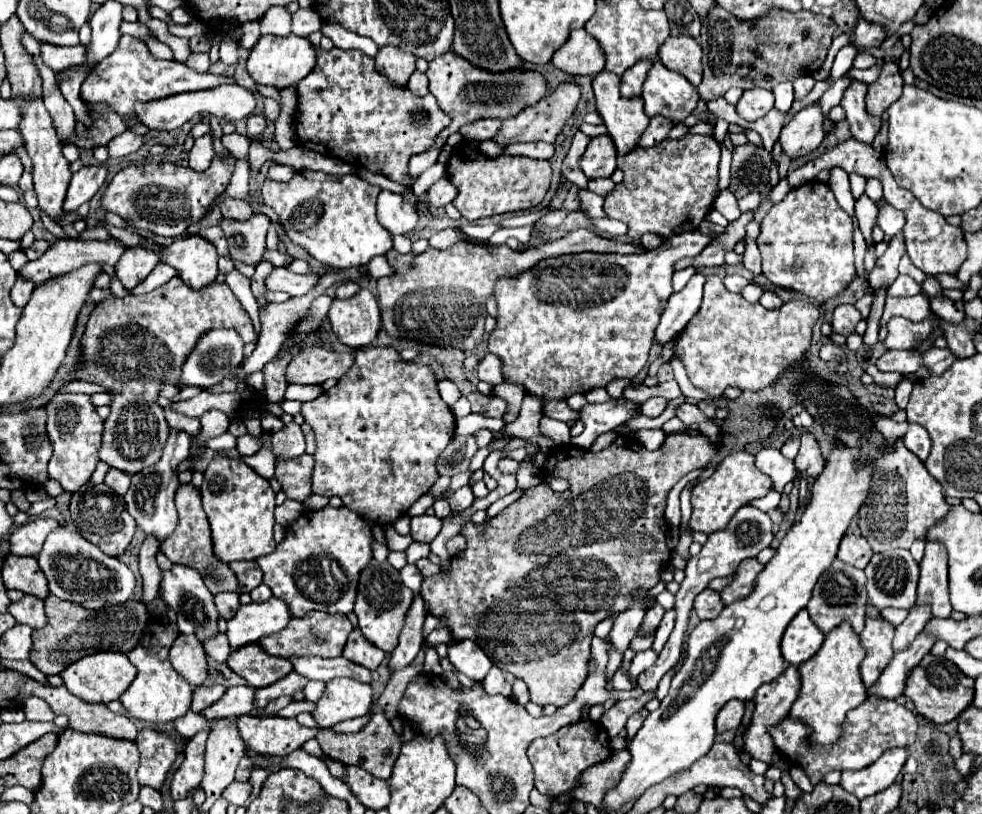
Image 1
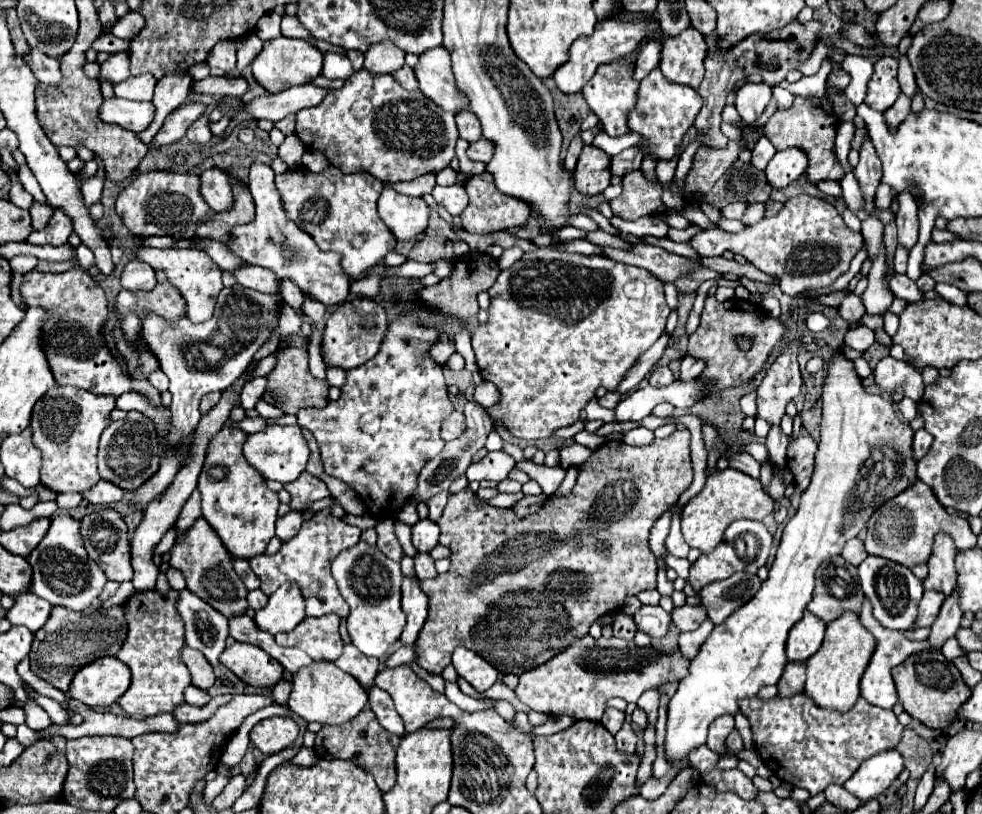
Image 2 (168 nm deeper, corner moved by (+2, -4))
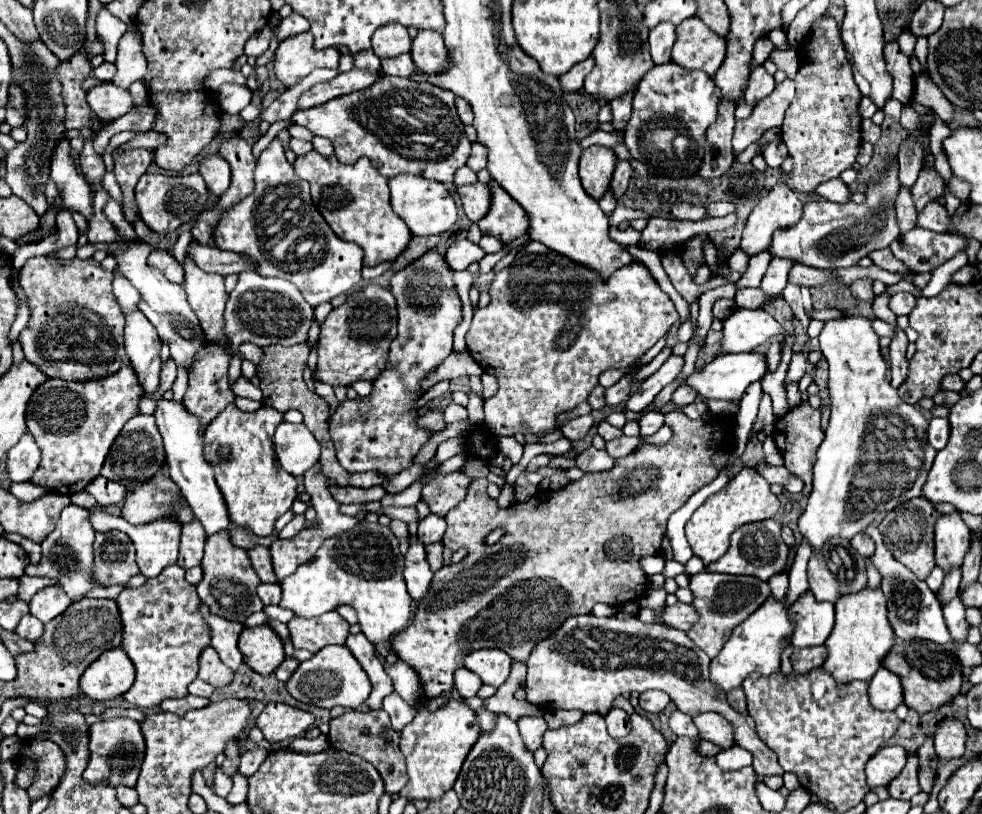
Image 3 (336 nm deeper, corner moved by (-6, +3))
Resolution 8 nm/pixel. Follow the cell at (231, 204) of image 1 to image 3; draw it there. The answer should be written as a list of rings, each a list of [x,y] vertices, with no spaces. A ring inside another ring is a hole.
[[[219,154],[201,158],[201,162],[199,162],[199,174],[203,176],[207,188],[215,196],[221,196],[229,188],[229,180],[231,180],[229,164]]]

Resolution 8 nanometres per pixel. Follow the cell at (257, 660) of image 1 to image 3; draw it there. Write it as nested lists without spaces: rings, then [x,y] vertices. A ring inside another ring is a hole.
[[[267,624],[243,628],[239,650],[243,652],[245,664],[261,676],[273,674],[275,668],[285,660],[283,642],[275,636],[273,628],[267,628]]]

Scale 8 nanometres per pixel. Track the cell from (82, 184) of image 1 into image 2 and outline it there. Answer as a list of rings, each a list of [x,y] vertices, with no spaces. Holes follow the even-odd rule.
[[[55,211],[49,225],[41,231],[33,231],[27,243],[35,245],[65,245],[71,235],[71,219],[67,219],[65,211]]]

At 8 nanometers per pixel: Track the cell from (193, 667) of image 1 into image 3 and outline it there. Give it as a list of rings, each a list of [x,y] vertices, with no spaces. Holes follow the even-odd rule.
[[[211,646],[203,650],[203,654],[201,654],[201,658],[199,658],[199,666],[201,666],[199,678],[205,680],[205,682],[209,682],[209,684],[215,686],[215,688],[223,688],[223,686],[227,686],[227,684],[233,682],[233,670],[227,668],[227,666],[219,660],[217,652],[215,652]]]

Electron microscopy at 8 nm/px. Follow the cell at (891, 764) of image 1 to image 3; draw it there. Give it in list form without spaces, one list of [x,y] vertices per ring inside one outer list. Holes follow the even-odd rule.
[[[897,744],[881,748],[875,756],[871,756],[871,760],[865,766],[867,786],[871,790],[877,786],[887,786],[895,776],[899,776],[905,762],[907,762],[907,752]]]

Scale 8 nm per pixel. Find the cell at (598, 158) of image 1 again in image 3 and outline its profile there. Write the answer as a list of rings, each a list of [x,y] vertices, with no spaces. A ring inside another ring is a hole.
[[[591,146],[583,150],[581,162],[579,162],[579,176],[585,192],[591,198],[599,200],[609,190],[615,162],[617,162],[617,156],[611,148]]]

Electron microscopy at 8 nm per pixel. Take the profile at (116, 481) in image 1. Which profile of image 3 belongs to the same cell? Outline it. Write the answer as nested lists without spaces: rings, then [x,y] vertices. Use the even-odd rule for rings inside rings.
[[[97,476],[85,490],[97,500],[99,506],[119,504],[127,494],[127,488],[123,488],[123,484],[117,484],[113,480],[103,478],[103,476]]]

